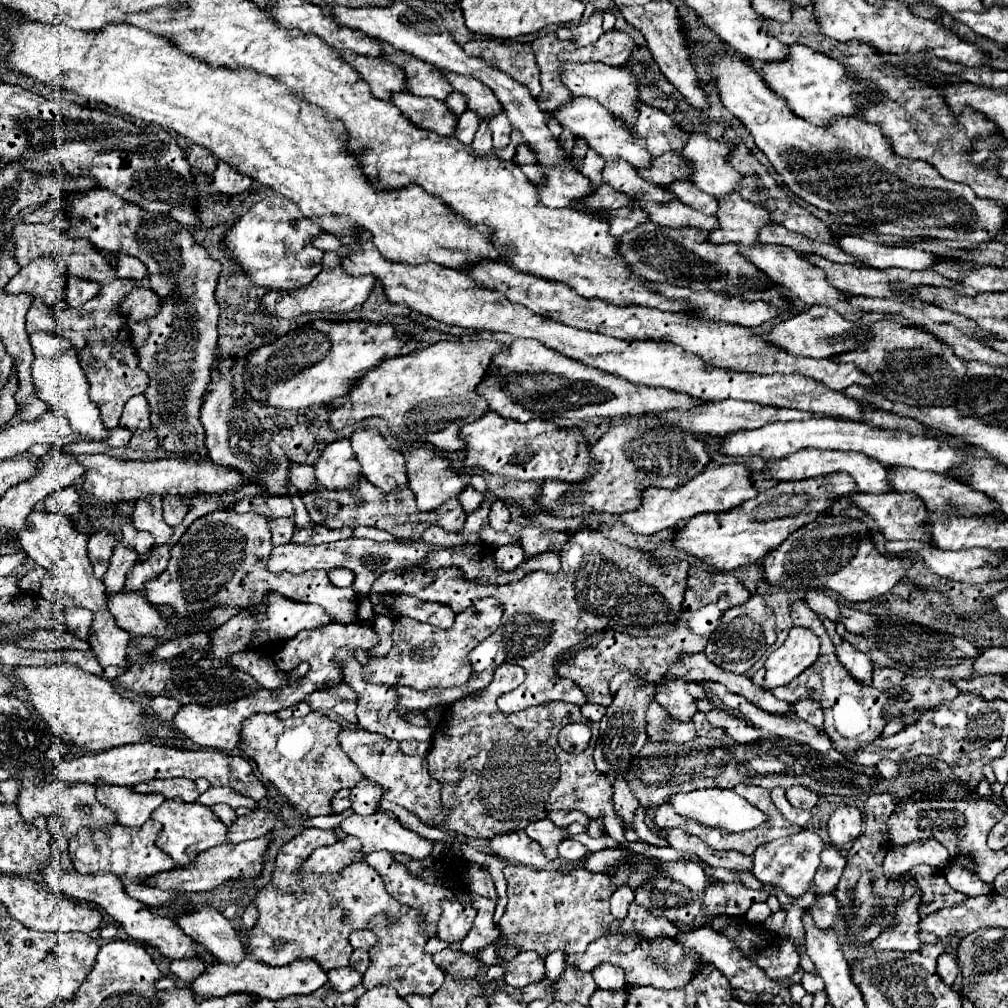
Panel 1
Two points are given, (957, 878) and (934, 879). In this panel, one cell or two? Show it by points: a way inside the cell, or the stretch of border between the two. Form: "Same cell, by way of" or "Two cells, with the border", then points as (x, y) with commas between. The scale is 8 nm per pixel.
Two cells, with the border (944, 869), (944, 876), (946, 877), (948, 884), (954, 890), (961, 892), (962, 894), (964, 894), (964, 896), (967, 897)

